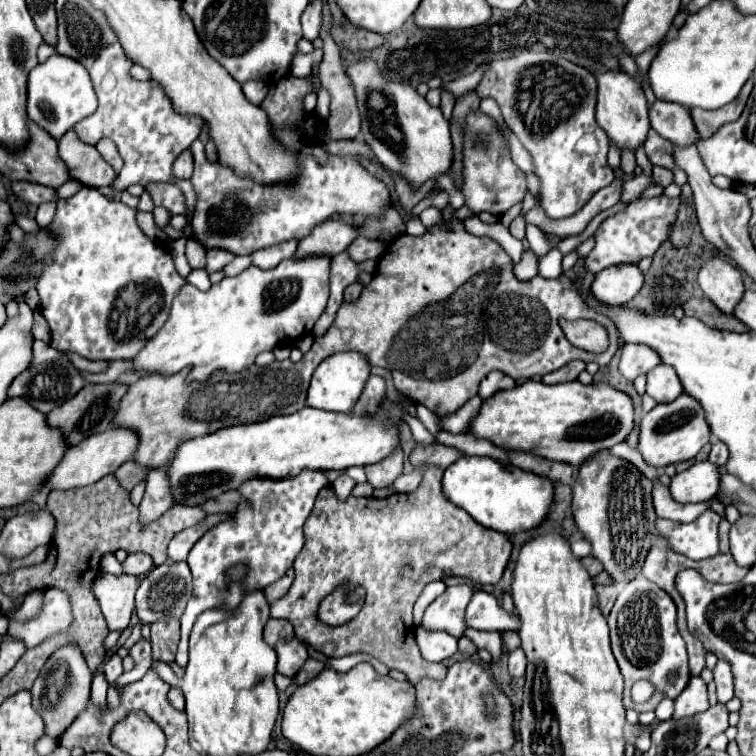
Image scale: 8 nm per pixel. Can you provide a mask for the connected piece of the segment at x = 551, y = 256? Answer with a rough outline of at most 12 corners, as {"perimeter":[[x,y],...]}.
{"perimeter":[[558,249],[538,257],[540,277],[562,275],[562,253]]}

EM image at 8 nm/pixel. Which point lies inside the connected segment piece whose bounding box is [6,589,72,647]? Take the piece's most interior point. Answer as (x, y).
(55, 615)

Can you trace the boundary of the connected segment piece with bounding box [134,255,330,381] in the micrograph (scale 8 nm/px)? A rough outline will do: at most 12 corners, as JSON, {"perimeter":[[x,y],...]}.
{"perimeter":[[330,257],[186,283],[134,357],[204,381],[308,335]]}

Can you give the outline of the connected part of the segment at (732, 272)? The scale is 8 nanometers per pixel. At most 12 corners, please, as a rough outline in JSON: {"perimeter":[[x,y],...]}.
{"perimeter":[[712,259],[698,273],[704,295],[734,315],[744,293],[736,265]]}

